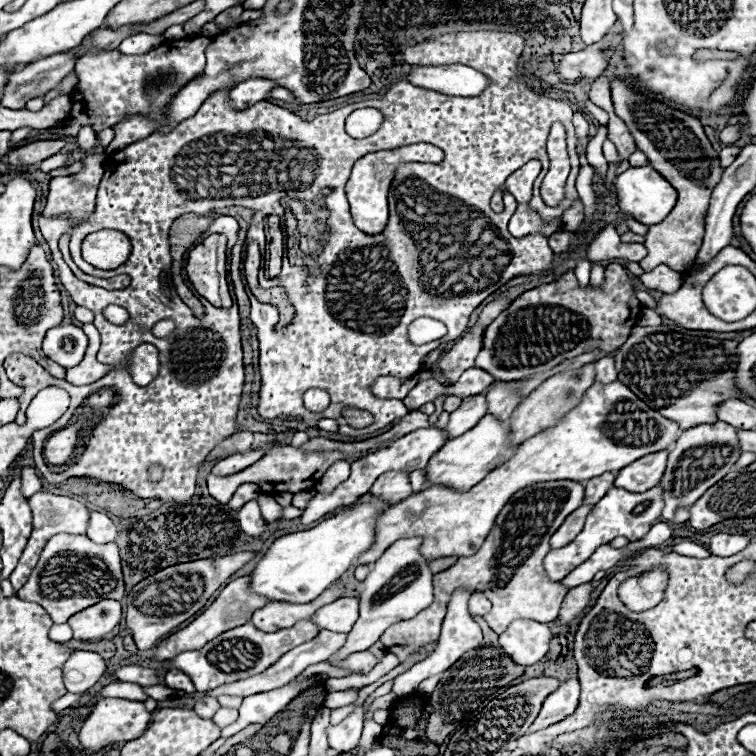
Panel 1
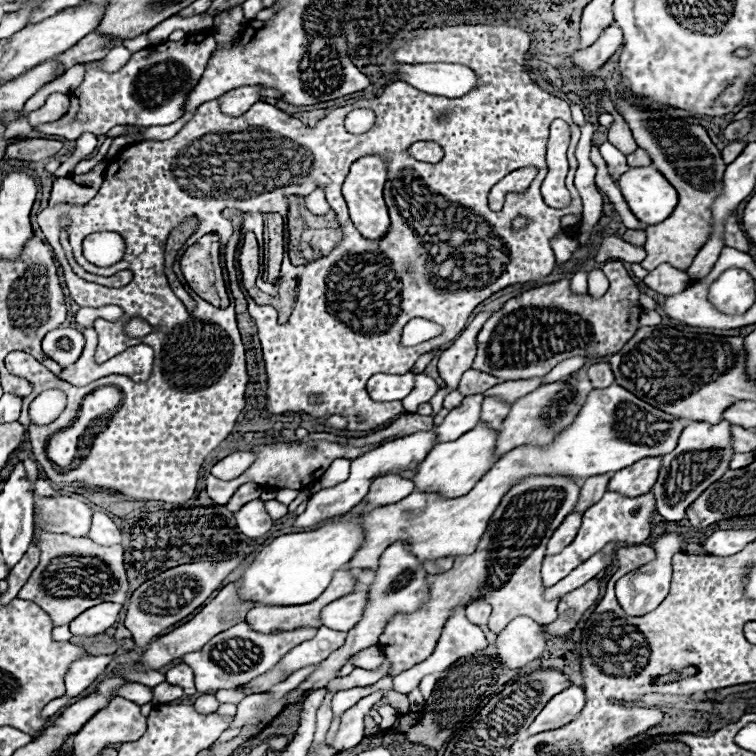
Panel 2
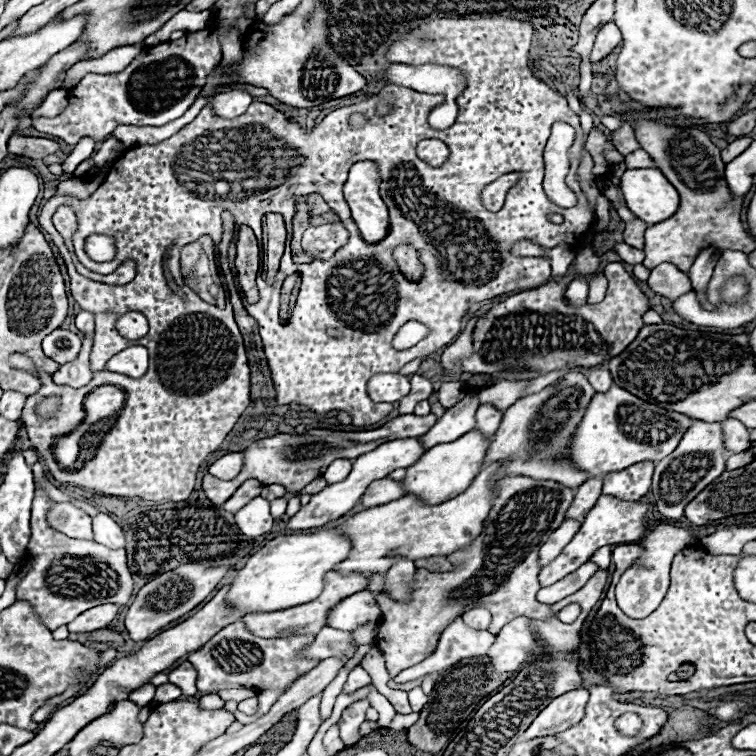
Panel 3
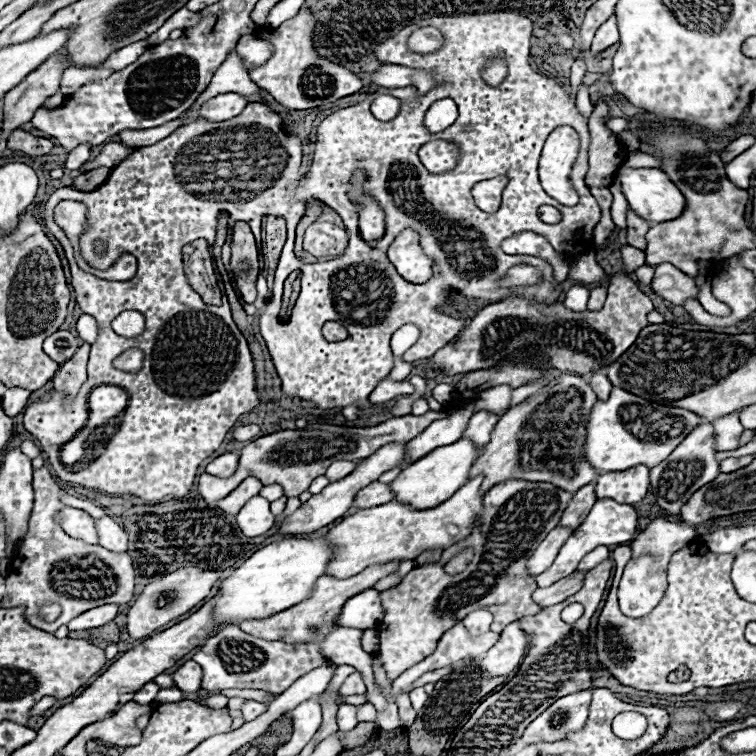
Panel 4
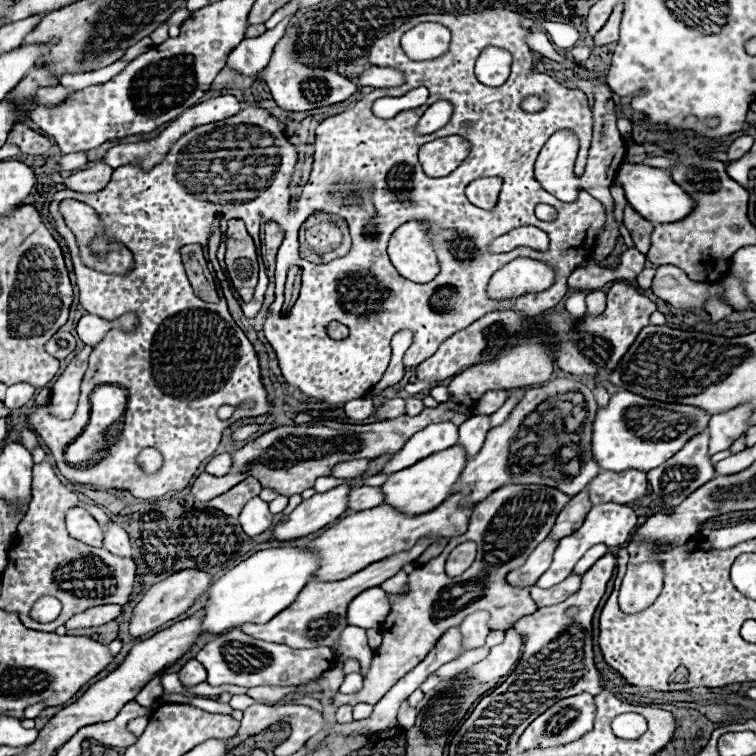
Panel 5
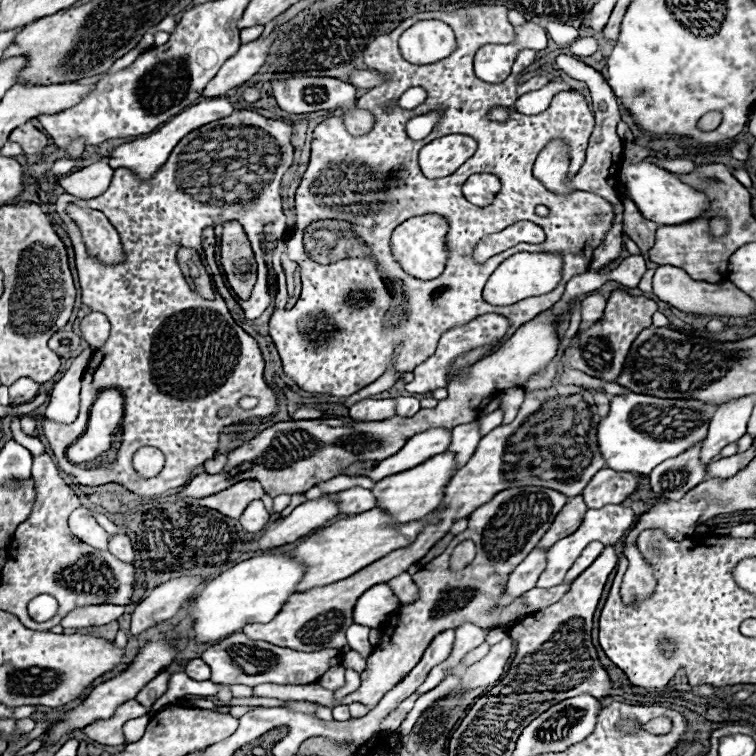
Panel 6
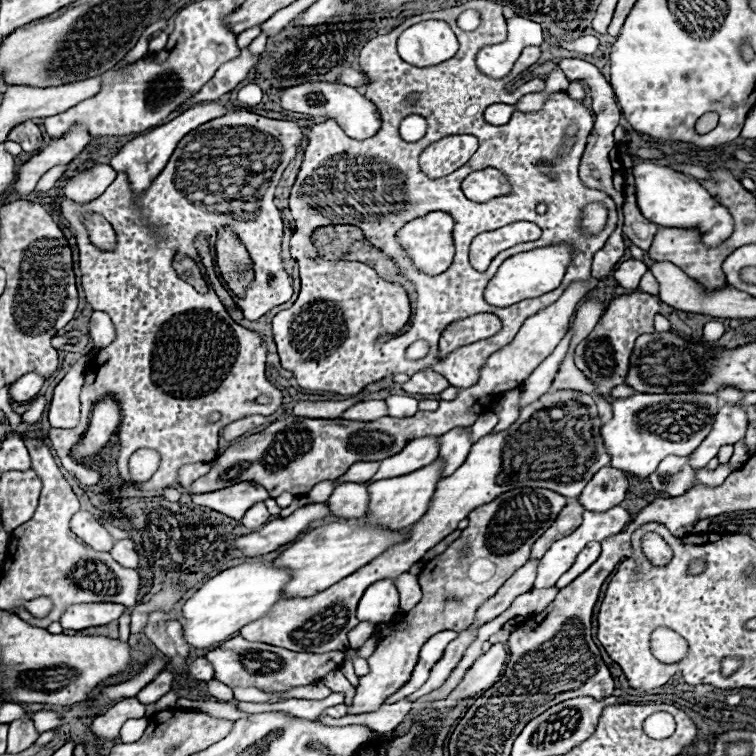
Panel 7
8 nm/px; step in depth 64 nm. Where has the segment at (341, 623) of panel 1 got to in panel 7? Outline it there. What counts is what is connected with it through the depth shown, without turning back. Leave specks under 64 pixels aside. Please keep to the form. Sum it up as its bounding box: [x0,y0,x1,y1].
[358,578,398,624]

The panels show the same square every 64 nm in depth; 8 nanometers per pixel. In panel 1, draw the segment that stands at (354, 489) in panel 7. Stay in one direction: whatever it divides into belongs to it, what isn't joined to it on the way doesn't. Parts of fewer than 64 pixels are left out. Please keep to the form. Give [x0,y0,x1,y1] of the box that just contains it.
[370,472,412,504]

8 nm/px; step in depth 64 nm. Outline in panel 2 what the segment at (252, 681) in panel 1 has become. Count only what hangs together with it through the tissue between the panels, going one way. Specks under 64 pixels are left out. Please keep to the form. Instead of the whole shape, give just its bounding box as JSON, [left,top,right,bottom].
[238,626,346,694]

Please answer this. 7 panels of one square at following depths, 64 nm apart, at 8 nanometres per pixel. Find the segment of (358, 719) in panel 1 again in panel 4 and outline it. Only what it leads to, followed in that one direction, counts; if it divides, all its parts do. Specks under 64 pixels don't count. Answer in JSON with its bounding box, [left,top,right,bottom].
[338,704,359,732]

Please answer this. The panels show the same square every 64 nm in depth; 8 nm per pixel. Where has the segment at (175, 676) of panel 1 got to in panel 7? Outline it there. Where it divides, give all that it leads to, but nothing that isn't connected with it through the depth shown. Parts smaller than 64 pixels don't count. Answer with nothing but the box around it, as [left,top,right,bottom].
[188,658,214,682]

